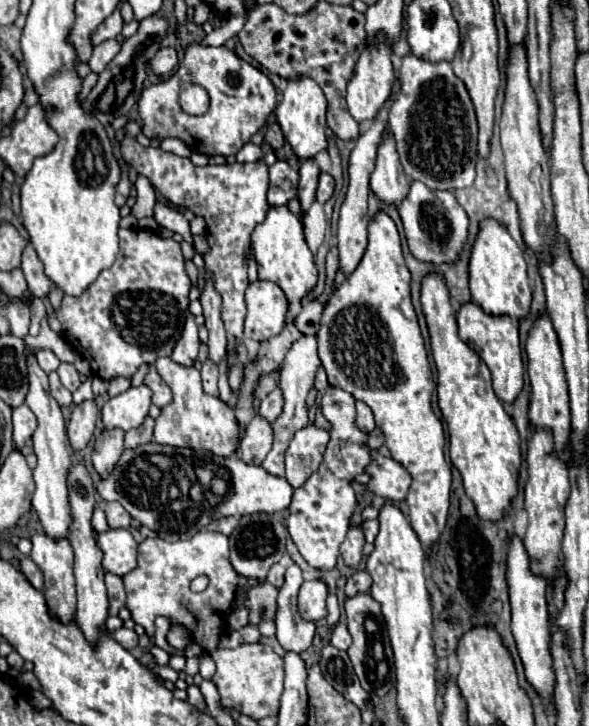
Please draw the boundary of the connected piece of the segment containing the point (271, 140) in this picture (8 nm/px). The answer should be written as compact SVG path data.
M270 124L270 126L268 126L266 142L268 142L274 150L282 148L282 144L284 144L284 136L282 136L282 130L280 130L280 126L278 126L278 124Z

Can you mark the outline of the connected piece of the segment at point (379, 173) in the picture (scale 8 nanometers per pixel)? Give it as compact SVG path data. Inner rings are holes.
M388 134L388 140L384 140L384 144L380 144L370 188L382 202L394 204L394 206L398 206L408 196L410 180L404 174L404 170L400 168L400 160L396 156L392 134Z

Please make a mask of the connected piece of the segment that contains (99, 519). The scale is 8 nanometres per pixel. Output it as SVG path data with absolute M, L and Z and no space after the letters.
M96 508L94 510L94 516L92 516L92 528L96 534L100 532L106 532L108 530L108 524L106 524L106 514L102 508Z

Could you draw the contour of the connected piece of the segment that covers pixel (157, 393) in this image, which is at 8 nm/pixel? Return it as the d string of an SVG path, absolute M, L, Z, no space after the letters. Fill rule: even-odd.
M150 366L150 372L148 372L144 384L154 392L152 402L154 402L158 408L164 408L164 406L168 406L168 404L172 402L172 390L170 390L170 386L160 378L160 374L156 372L154 366Z

